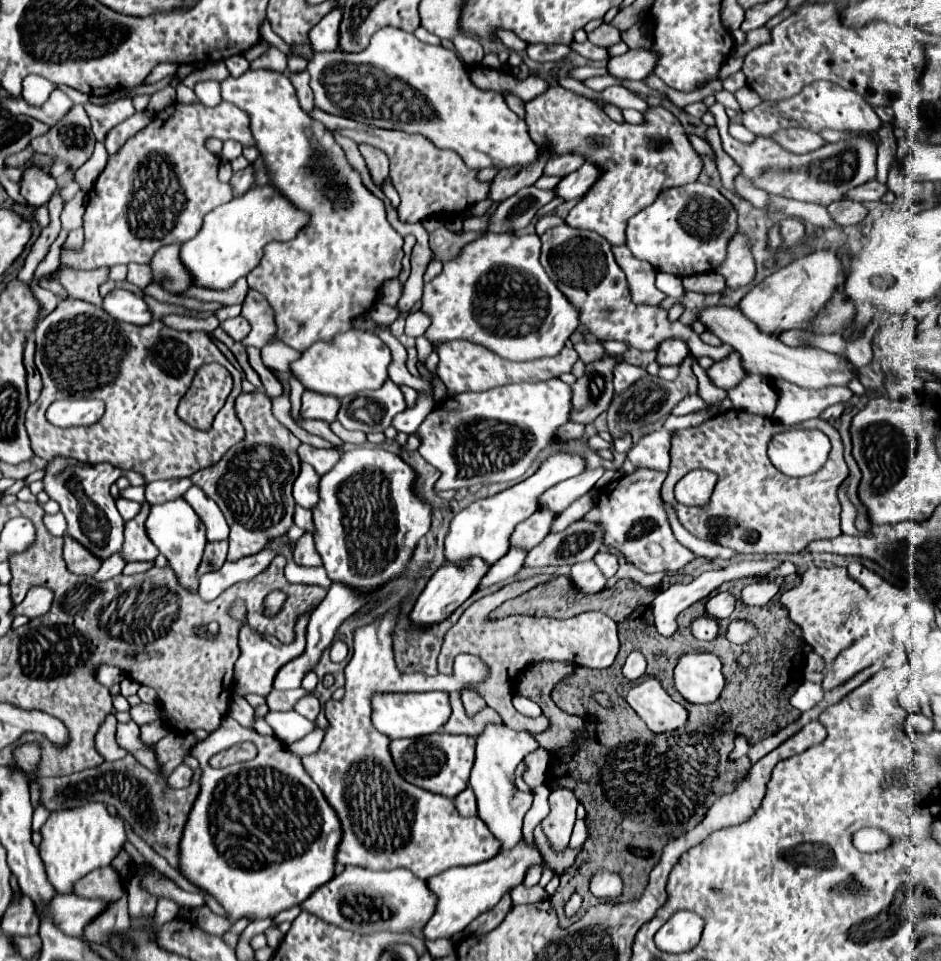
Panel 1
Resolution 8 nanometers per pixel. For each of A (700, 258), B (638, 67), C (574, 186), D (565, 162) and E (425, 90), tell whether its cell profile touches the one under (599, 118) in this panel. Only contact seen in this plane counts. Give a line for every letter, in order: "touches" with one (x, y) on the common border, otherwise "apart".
A: touches (651, 203)
B: apart
C: touches (595, 179)
D: touches (561, 155)
E: touches (533, 142)

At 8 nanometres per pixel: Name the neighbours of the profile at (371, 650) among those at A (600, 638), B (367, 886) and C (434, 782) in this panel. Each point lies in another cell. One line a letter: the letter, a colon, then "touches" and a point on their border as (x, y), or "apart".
A: touches (471, 654)
B: touches (387, 869)
C: touches (410, 782)

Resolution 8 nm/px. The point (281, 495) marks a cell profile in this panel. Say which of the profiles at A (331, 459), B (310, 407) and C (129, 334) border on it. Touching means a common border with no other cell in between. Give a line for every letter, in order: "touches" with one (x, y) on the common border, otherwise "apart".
A: touches (298, 454)
B: apart
C: touches (230, 446)

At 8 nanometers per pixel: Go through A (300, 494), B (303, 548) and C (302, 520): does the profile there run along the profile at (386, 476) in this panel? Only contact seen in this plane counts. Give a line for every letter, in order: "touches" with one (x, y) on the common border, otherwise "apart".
A: touches (318, 493)
B: touches (315, 549)
C: touches (312, 521)

